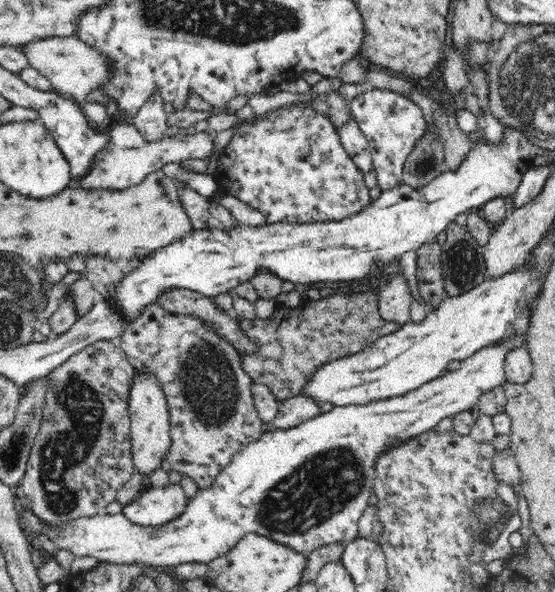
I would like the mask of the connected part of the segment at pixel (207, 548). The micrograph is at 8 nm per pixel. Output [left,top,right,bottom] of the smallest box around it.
[19,331,529,568]

